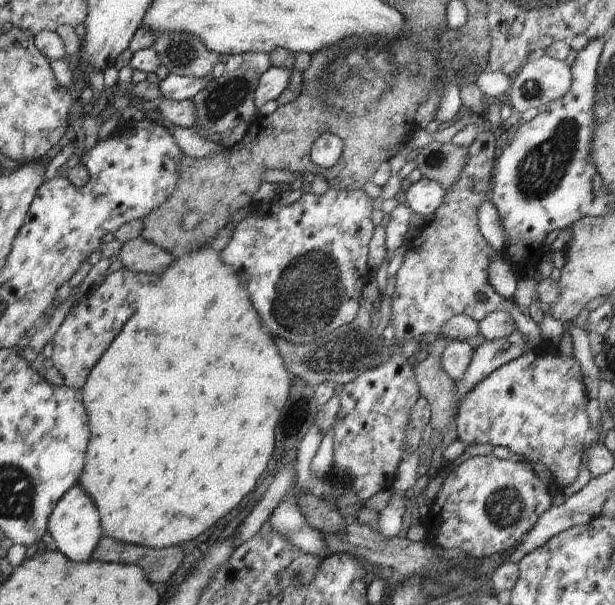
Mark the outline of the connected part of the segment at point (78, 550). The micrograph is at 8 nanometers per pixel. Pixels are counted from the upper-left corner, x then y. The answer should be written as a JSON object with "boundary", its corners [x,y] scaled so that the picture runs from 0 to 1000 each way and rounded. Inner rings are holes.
{"boundary":[[[128,798],[111,808],[102,821],[98,821],[80,853],[78,878],[93,899],[91,907],[99,909],[112,924],[119,924],[119,927],[151,924],[153,907],[169,886],[169,878],[158,836]]]}

